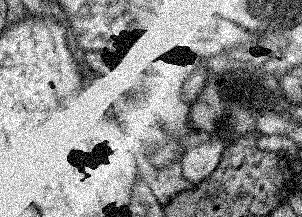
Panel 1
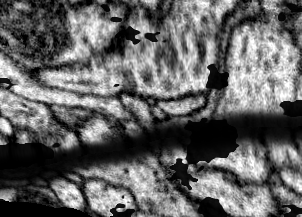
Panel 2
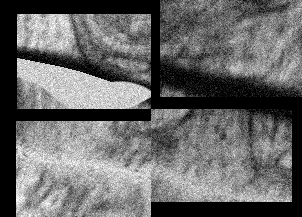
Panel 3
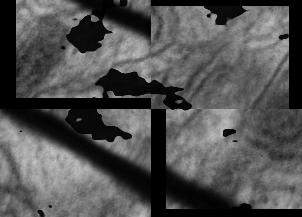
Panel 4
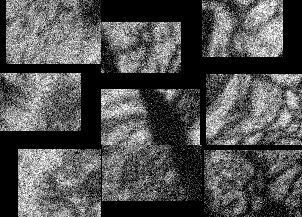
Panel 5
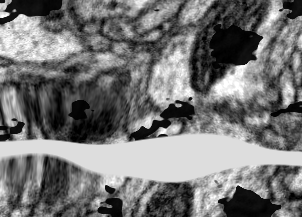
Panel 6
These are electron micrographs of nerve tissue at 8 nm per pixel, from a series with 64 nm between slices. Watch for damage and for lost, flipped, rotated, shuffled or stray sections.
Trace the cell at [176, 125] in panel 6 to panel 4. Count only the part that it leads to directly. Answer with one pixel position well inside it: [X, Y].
[31, 3]

